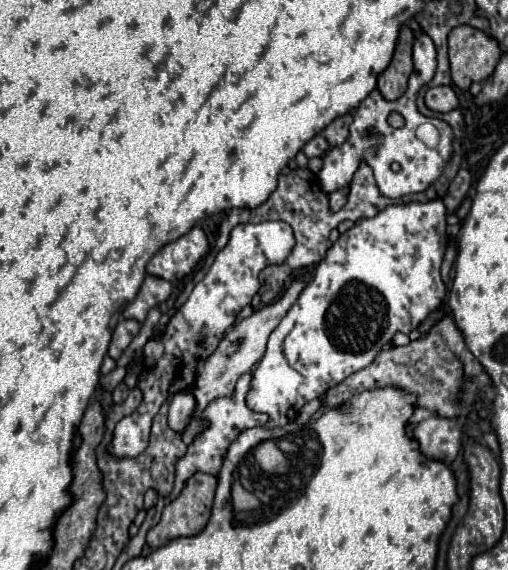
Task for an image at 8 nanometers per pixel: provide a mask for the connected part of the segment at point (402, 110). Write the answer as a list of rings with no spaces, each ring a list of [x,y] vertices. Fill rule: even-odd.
[[[421,35],[421,37],[415,39],[413,65],[415,65],[415,69],[413,69],[413,73],[409,77],[409,87],[407,87],[405,95],[401,99],[397,99],[397,101],[385,101],[385,99],[375,99],[375,91],[371,91],[367,95],[367,99],[359,105],[359,109],[353,114],[353,123],[349,125],[349,139],[343,145],[333,147],[323,155],[323,169],[319,173],[319,183],[321,183],[321,189],[325,193],[333,193],[337,189],[347,187],[361,163],[367,163],[373,169],[381,193],[385,197],[393,197],[393,199],[397,199],[401,195],[407,195],[407,193],[425,191],[441,175],[443,167],[447,165],[447,161],[449,161],[452,154],[454,139],[452,128],[445,121],[438,118],[427,119],[425,115],[421,115],[417,111],[417,105],[415,105],[417,91],[425,83],[429,83],[433,79],[435,67],[437,67],[435,45],[427,35]],[[393,111],[403,115],[405,127],[393,129],[389,125],[387,118],[389,113],[393,113]],[[427,121],[433,123],[439,129],[441,139],[439,139],[437,149],[429,149],[423,141],[419,141],[415,137],[415,129],[421,123],[427,123]],[[393,161],[397,161],[401,165],[399,173],[393,173],[389,169]]]

